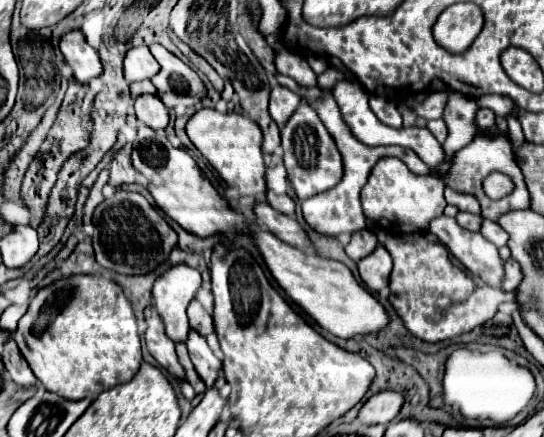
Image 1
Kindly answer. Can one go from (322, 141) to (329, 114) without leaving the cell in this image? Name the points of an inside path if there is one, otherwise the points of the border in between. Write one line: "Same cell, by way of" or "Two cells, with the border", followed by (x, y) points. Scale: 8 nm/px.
Two cells, with the border (343, 175), (344, 161), (336, 141), (320, 120), (316, 109), (309, 102)

